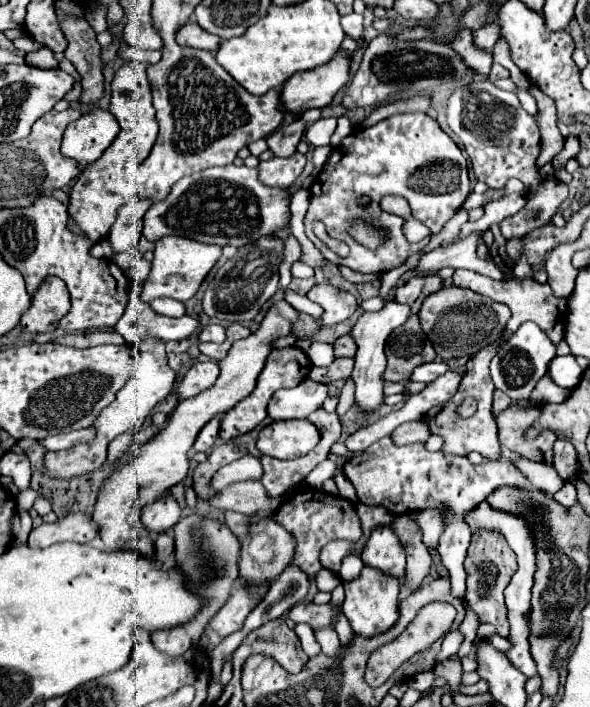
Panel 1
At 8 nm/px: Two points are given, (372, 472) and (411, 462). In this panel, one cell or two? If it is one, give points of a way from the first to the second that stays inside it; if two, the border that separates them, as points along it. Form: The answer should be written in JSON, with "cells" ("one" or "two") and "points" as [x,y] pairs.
{"cells":"one","points":[[398,479]]}

